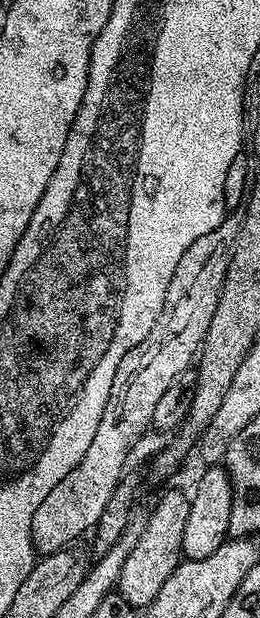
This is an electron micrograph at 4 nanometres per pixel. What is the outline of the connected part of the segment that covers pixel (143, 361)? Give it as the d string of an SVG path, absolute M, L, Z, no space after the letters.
M226 215L211 234L195 238L195 242L183 250L183 258L179 258L179 266L175 266L175 274L171 274L171 286L167 286L167 298L155 326L151 326L151 334L132 348L123 362L119 362L119 370L115 370L115 382L111 382L111 394L103 418L99 418L95 438L91 438L91 446L87 446L87 454L83 454L79 466L75 466L75 470L71 470L71 474L51 490L51 494L47 494L39 510L35 510L33 547L38 553L68 549L72 540L96 527L111 494L127 471L125 463L133 447L140 442L145 431L150 431L155 402L159 402L159 397L171 382L175 382L175 378L179 378L179 374L190 371L200 353L211 318L215 318L215 306L219 306L219 294L240 229L241 216Z

